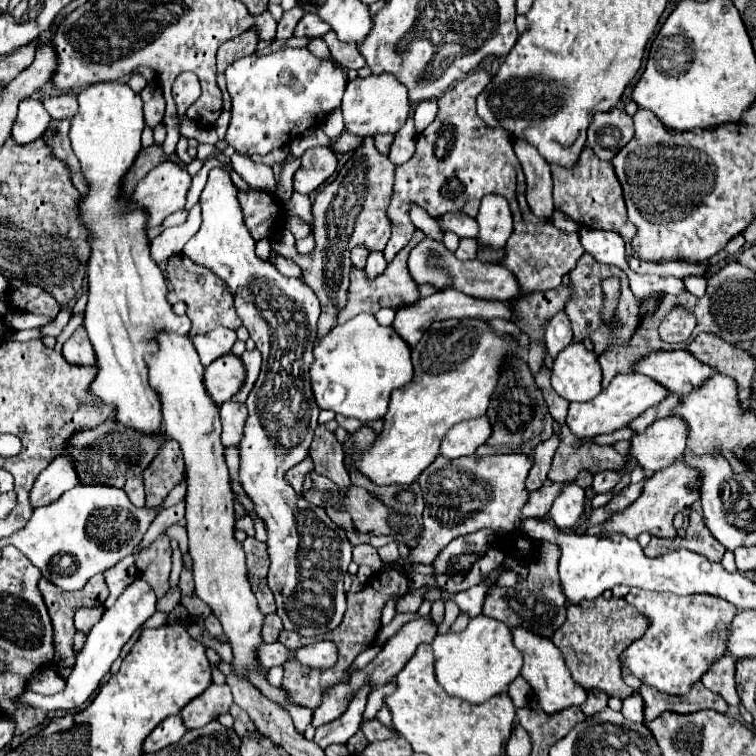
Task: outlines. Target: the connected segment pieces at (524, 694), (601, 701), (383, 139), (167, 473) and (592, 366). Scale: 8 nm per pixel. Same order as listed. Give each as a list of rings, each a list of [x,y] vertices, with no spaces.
[[[519,675],[519,677],[509,685],[509,695],[511,695],[511,699],[513,699],[513,703],[515,703],[517,707],[523,707],[523,705],[529,701],[529,697],[531,697],[531,685],[527,685],[527,681]]]
[[[595,689],[595,693],[589,691],[589,697],[587,697],[587,701],[583,703],[581,709],[583,709],[585,715],[595,715],[595,713],[607,709],[607,701],[609,701],[609,695]]]
[[[377,134],[375,135],[375,146],[380,153],[388,155],[393,140],[394,135],[392,134]]]
[[[167,435],[165,443],[159,447],[157,457],[145,469],[145,493],[147,493],[147,507],[155,507],[163,503],[163,499],[183,481],[185,465],[179,443]]]
[[[581,343],[567,345],[553,363],[551,385],[555,393],[567,401],[591,401],[591,397],[597,397],[601,393],[601,379],[603,379],[603,373],[595,353],[587,351]]]

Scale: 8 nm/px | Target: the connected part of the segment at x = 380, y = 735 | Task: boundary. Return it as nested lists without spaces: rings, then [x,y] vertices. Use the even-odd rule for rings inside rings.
[[[369,719],[369,721],[361,721],[361,731],[367,737],[369,743],[373,741],[383,741],[387,737],[391,737],[391,729],[387,729],[379,719]]]

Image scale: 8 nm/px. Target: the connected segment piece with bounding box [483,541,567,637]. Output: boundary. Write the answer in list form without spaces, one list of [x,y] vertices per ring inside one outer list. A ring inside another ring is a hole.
[[[549,541],[539,543],[539,553],[535,553],[535,565],[529,567],[527,581],[519,581],[513,587],[497,587],[495,583],[489,585],[489,593],[485,595],[483,603],[483,615],[503,621],[509,627],[515,625],[527,625],[527,629],[551,637],[559,625],[565,621],[565,595],[561,591],[559,573],[557,573],[557,561],[559,561],[559,549],[557,545]]]

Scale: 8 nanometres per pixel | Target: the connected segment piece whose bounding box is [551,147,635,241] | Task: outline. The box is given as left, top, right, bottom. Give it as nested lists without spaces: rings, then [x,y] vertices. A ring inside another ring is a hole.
[[[585,147],[573,169],[563,169],[563,167],[555,165],[555,167],[551,167],[551,173],[553,173],[553,185],[555,185],[553,199],[555,199],[557,211],[565,213],[579,227],[607,229],[607,231],[619,233],[625,241],[633,239],[635,225],[631,225],[631,221],[627,219],[621,185],[619,185],[613,165],[609,161],[601,161],[599,157],[595,157],[595,153],[589,147]]]

